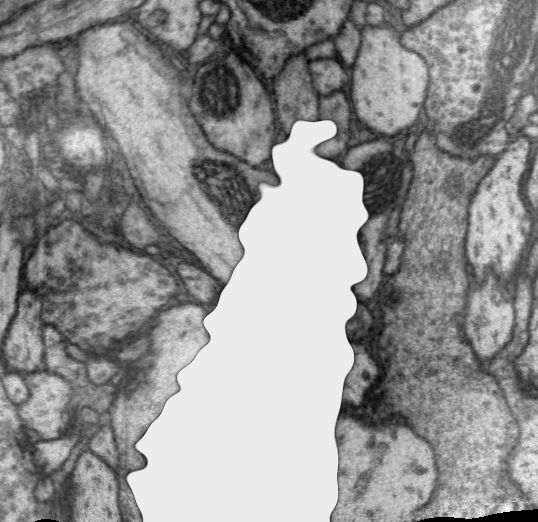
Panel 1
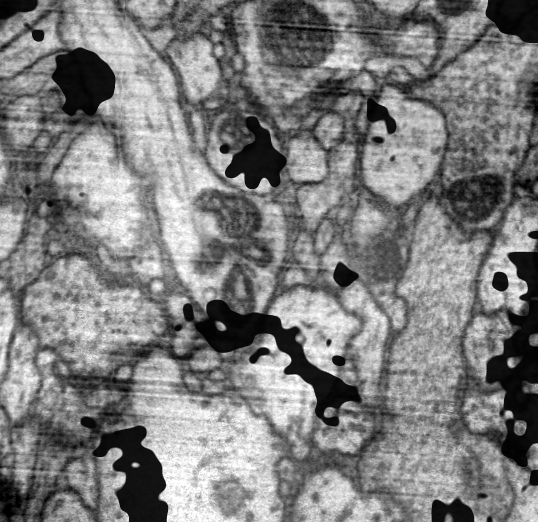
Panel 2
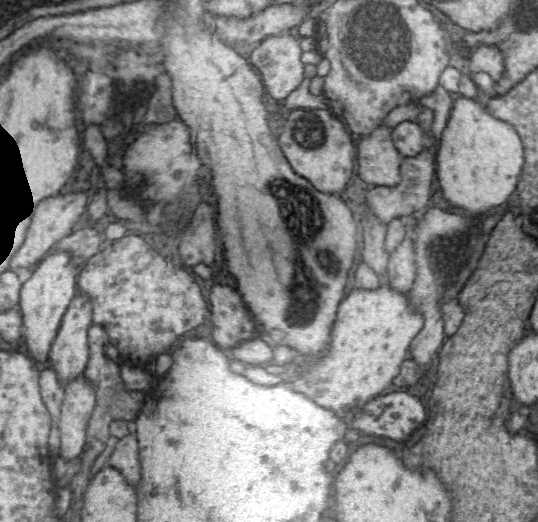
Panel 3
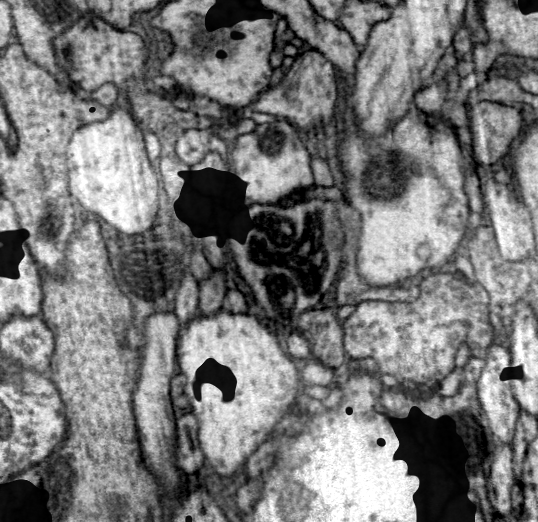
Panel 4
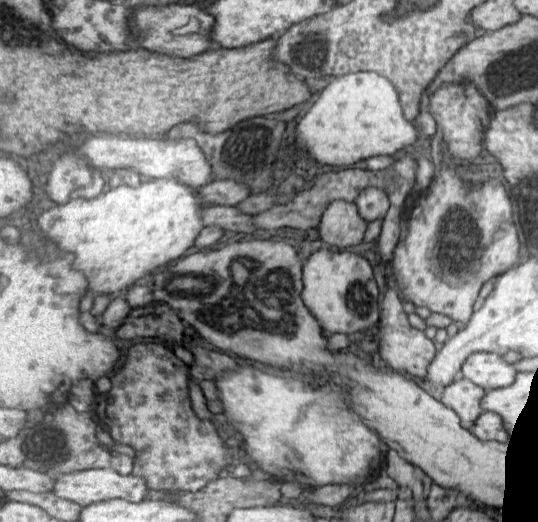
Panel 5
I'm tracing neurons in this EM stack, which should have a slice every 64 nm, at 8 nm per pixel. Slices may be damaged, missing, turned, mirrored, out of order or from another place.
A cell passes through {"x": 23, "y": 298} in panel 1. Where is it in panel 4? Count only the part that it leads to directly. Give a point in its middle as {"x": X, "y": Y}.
{"x": 499, "y": 406}

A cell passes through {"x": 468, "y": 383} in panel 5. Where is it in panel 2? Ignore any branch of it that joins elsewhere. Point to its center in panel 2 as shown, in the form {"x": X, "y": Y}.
{"x": 149, "y": 4}

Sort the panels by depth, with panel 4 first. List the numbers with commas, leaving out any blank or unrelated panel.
4, 5, 2, 3, 1

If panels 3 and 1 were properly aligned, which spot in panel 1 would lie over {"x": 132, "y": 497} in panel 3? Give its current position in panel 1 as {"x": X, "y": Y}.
{"x": 113, "y": 484}

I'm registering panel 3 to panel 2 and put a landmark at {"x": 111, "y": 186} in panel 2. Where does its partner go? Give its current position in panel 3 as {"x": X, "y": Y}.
{"x": 181, "y": 170}

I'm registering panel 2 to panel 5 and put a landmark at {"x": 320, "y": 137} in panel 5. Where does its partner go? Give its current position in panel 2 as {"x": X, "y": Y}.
{"x": 385, "y": 189}

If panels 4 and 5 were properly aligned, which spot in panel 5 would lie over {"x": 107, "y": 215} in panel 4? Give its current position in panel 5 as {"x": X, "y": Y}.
{"x": 310, "y": 112}

